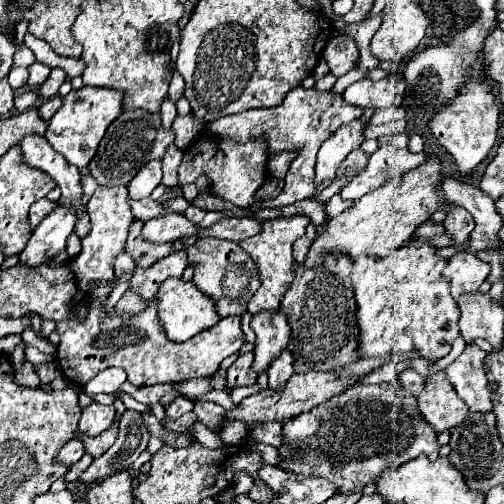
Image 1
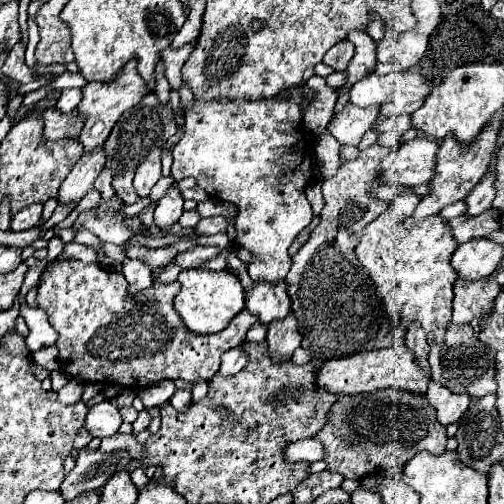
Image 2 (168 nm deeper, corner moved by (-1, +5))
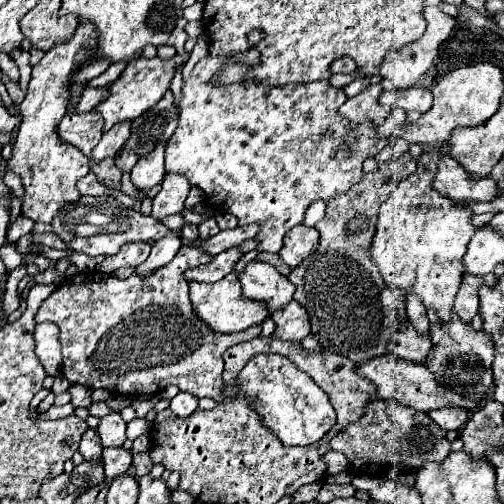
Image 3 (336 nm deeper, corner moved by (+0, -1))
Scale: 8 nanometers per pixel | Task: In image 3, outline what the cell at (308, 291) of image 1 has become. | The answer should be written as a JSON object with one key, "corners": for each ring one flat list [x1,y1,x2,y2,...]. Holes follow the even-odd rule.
{"corners":[[381,164,377,172,365,174,345,196,327,202,325,218,315,226,321,234,319,250,307,256,289,276,295,284,295,298,311,316,311,332,319,334,319,346,329,352,343,354,353,362,367,362,387,354,387,342,405,316,405,298,387,286,371,262,371,242,379,206,387,200,385,184,389,180,389,164]]}

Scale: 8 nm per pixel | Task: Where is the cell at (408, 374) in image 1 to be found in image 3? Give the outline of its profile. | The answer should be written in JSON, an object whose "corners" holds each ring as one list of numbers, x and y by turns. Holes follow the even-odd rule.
{"corners":[[407,294,407,296,405,296,405,306,407,306,407,318,409,318,409,322,411,322,421,334,429,332,429,320,427,320,423,302,421,302,415,294]]}

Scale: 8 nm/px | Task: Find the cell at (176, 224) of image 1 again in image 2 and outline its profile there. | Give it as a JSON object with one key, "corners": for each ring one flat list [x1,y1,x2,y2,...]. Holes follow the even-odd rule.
{"corners":[[174,186,164,194,164,198,158,200,156,210,154,210,154,222,158,228,166,230,170,226,174,226,178,222,178,218,182,216,184,208,182,208,184,200,180,196,180,190,176,190]]}

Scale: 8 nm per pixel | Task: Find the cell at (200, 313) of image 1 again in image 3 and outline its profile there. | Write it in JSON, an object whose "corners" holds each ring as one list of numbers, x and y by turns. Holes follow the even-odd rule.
{"corners":[[229,274,225,280,219,280,215,284,191,282,189,288,191,288,193,310,215,332,241,332,241,330,247,330,247,328,251,328,255,324,263,324,263,320,269,316,267,304,263,304,259,300,247,300,247,298,243,298,241,284,239,284,239,280,237,280,235,274]]}

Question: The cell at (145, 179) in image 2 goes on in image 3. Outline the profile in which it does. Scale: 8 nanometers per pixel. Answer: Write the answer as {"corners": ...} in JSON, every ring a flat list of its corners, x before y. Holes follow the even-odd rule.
{"corners":[[159,144,157,148,153,148,147,156,139,158,139,162,135,164,135,168,131,170,131,182,147,192,151,190,153,186,161,184,163,176,167,174,165,172,165,164,163,164,163,154,165,154,165,146]]}

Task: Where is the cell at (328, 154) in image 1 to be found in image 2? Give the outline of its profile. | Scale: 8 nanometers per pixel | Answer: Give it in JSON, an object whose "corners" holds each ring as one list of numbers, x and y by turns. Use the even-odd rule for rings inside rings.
{"corners":[[346,104,336,118,330,122,330,134,340,142,340,146,358,146,364,132,370,130,370,126,378,118,378,108,358,108,354,104]]}

